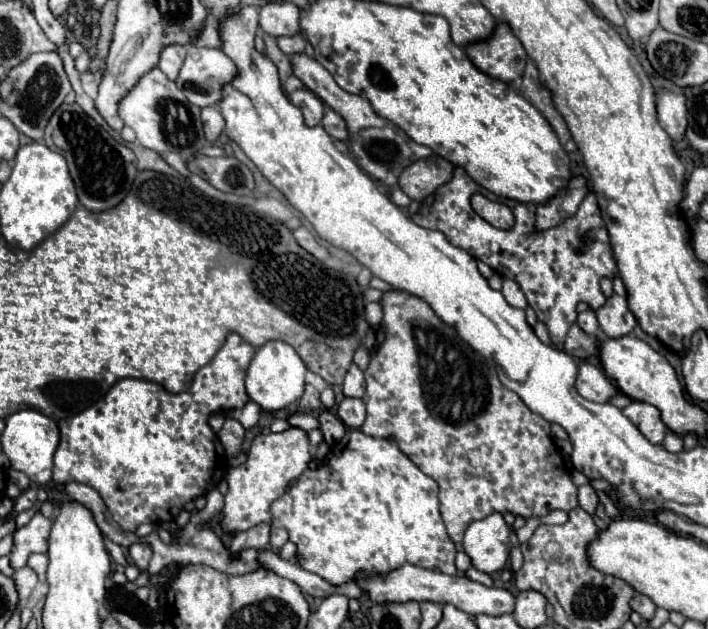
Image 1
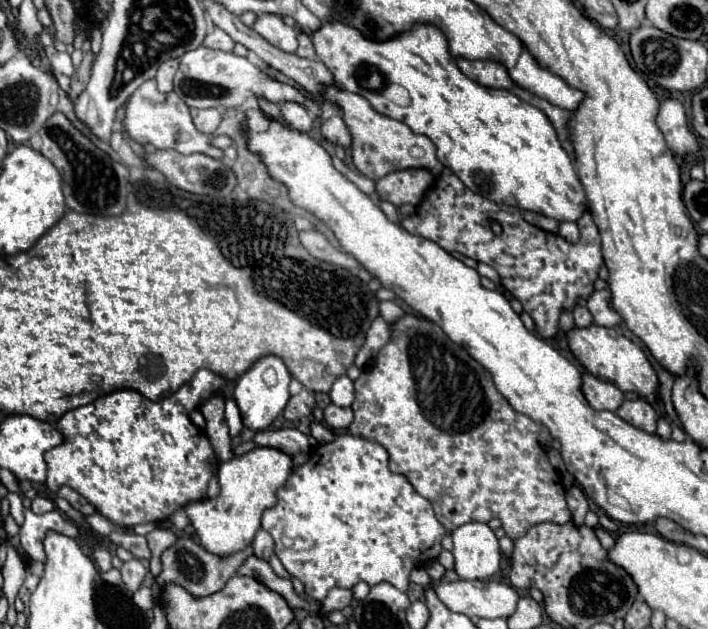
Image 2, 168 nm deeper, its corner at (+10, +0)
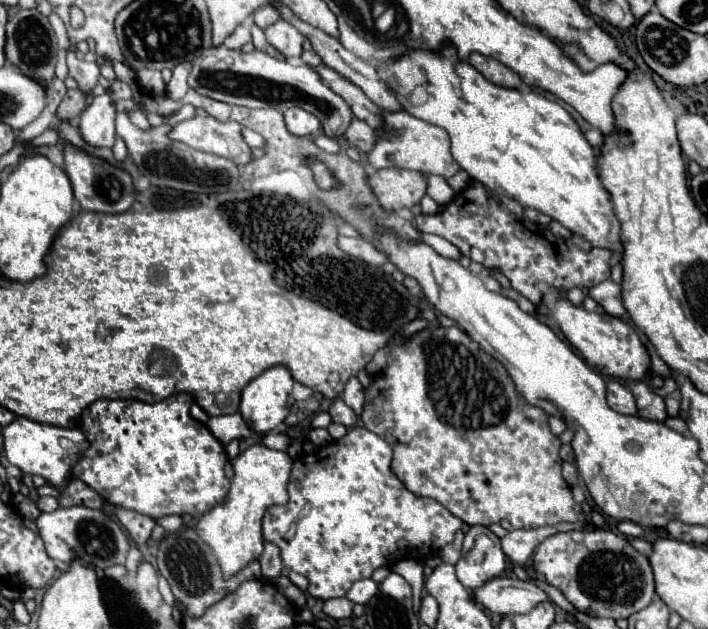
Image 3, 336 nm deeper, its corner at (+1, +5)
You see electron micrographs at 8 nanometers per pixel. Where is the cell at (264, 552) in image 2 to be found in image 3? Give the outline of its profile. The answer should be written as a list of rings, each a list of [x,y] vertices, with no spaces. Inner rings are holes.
[[[265,543],[265,551],[263,551],[259,563],[261,563],[261,571],[263,571],[265,579],[279,577],[281,569],[283,569],[283,563],[279,557],[279,547],[273,543]]]

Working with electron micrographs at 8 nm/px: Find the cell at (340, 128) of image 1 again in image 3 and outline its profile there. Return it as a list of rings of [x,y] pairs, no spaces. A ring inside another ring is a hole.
[[[353,119],[345,137],[363,153],[369,153],[375,147],[377,141],[377,133],[375,129],[371,129],[367,123],[363,123],[361,119]]]

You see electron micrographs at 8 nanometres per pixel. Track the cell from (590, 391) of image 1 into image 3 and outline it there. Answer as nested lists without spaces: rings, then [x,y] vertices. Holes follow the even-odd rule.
[[[619,381],[607,383],[607,403],[609,403],[611,409],[615,409],[615,411],[619,411],[623,415],[637,415],[635,397]]]

